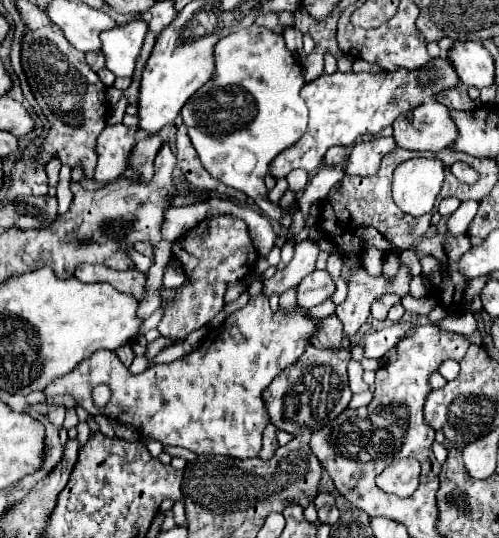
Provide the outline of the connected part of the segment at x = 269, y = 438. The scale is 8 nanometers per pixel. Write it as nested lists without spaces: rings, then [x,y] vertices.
[[[269,423],[269,425],[265,427],[265,431],[263,431],[263,447],[261,447],[261,451],[259,451],[259,457],[261,457],[261,459],[269,459],[269,457],[275,453],[275,449],[279,447],[279,443],[277,443],[277,439],[275,439],[275,433],[277,433],[277,427],[275,427],[273,423]]]

